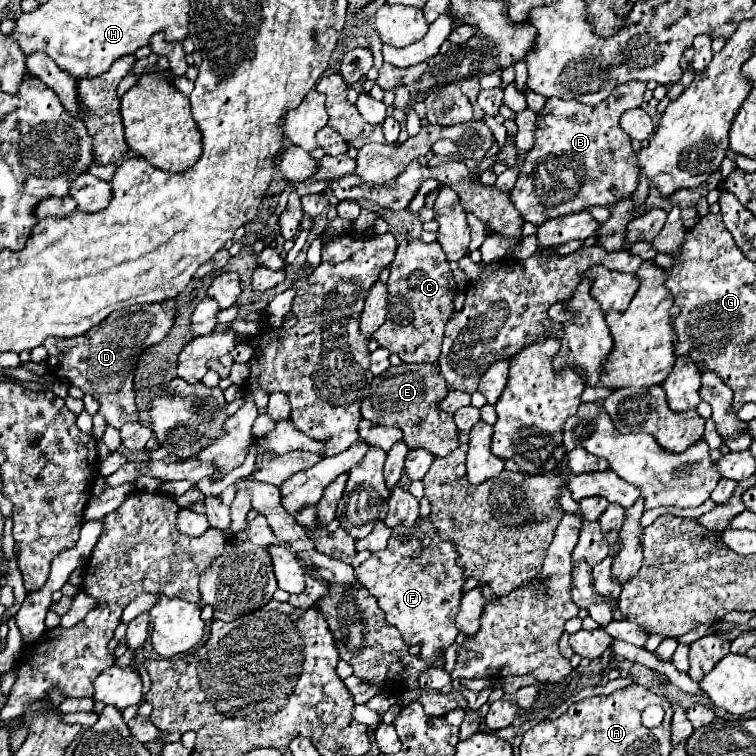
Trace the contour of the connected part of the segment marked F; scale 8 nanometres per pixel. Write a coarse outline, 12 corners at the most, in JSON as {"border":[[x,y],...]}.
{"border":[[432,522],[396,526],[356,578],[406,644],[456,640],[462,568]]}

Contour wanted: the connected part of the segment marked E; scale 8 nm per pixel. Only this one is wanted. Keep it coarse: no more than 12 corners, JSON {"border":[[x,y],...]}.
{"border":[[424,366],[374,376],[362,418],[398,426],[408,448],[448,456],[454,414],[448,384]]}

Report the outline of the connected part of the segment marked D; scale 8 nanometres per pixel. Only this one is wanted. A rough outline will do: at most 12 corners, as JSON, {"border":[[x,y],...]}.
{"border":[[176,300],[130,306],[82,338],[46,338],[46,366],[138,420],[138,356],[168,336]]}

